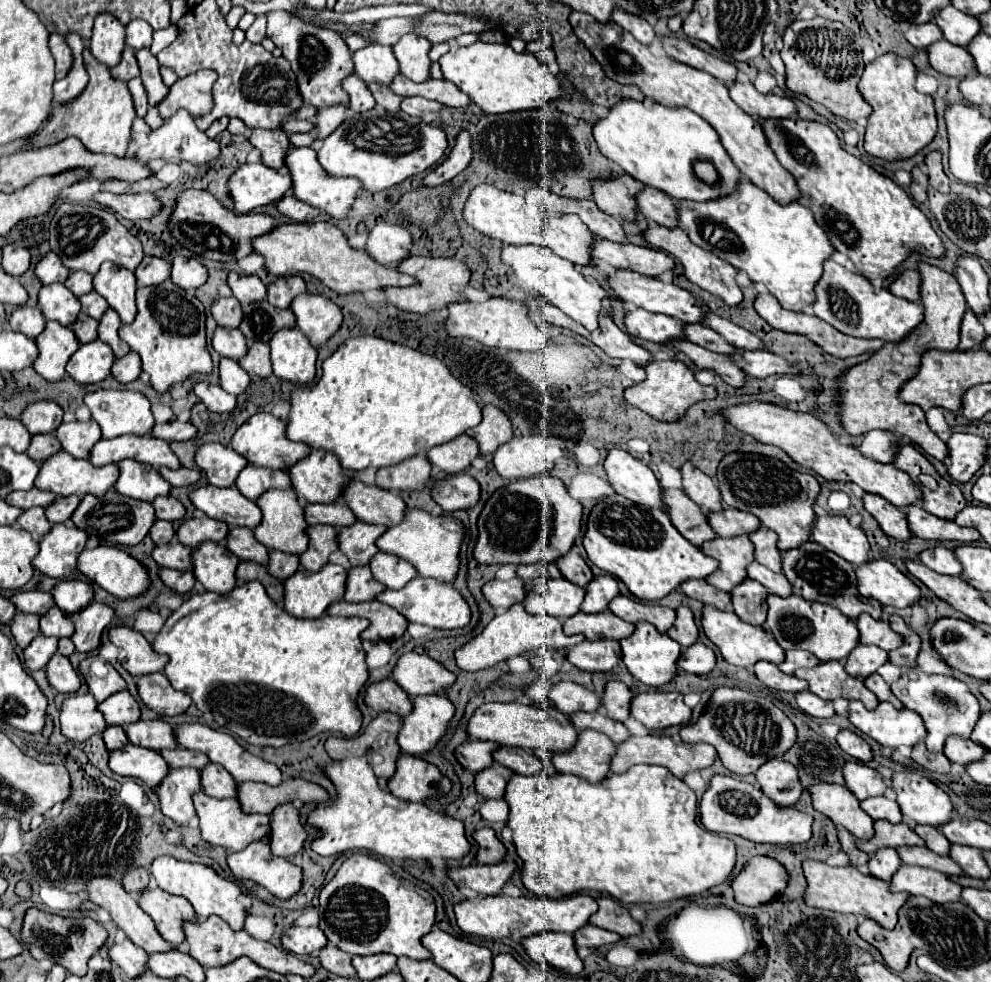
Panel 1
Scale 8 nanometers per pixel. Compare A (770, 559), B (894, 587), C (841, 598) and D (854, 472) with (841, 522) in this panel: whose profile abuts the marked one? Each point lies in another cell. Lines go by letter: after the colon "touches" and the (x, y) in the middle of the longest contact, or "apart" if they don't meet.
A: apart
B: touches (863, 562)
C: touches (832, 552)
D: apart

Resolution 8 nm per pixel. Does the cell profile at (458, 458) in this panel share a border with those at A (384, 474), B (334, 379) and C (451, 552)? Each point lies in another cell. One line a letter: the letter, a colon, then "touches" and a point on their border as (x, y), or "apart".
A: touches (429, 460)
B: touches (444, 442)
C: apart

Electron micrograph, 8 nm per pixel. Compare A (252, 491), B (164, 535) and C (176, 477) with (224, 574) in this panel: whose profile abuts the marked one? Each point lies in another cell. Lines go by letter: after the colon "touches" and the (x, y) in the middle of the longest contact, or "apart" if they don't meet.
A: apart
B: apart
C: apart

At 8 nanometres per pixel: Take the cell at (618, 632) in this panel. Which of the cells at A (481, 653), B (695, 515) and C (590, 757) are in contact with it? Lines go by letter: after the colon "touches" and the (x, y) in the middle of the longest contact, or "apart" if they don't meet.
A: touches (571, 634)
B: apart
C: apart

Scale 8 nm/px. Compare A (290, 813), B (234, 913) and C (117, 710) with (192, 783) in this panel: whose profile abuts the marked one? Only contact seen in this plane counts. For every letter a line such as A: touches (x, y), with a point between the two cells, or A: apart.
A: apart
B: apart
C: apart

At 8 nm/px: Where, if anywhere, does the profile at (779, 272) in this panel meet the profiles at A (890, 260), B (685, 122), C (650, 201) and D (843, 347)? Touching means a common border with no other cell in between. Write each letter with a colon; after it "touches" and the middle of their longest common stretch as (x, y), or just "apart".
A: touches (819, 225)
B: touches (715, 198)
C: touches (677, 214)
D: touches (783, 306)

